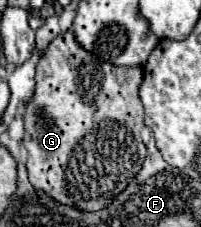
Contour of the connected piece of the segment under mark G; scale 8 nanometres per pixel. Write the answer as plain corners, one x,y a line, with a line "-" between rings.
67,30
63,34
59,34
55,40
49,42
49,46
45,48
39,64
37,64
37,74
35,74
35,92
33,98
29,100
27,108
25,108
25,136
23,136
23,146
27,150
27,172
29,172
29,182
35,188
41,188
43,192
49,192
49,196
53,196
55,200
61,200
63,204
75,204
79,210
101,210
105,208
105,204
109,204
121,190
125,190
125,186
133,180
133,176
137,176
137,172
141,170
141,164
145,160
147,148
141,140
141,130
143,130
143,104
139,100
139,86
143,80
143,72
141,66
113,66
109,62
99,60
95,54
87,52
75,38
73,30

